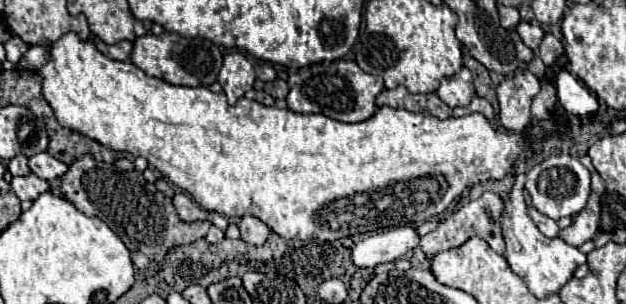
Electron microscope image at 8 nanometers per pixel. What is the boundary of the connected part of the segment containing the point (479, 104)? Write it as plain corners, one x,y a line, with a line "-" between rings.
475,96
475,98
469,102
469,106
465,106
465,108
455,108
455,110
453,110
453,116
467,116
467,114
475,114
475,112
483,114
487,120
493,120
493,116
495,116
493,106
491,106
485,98
479,98
479,96

